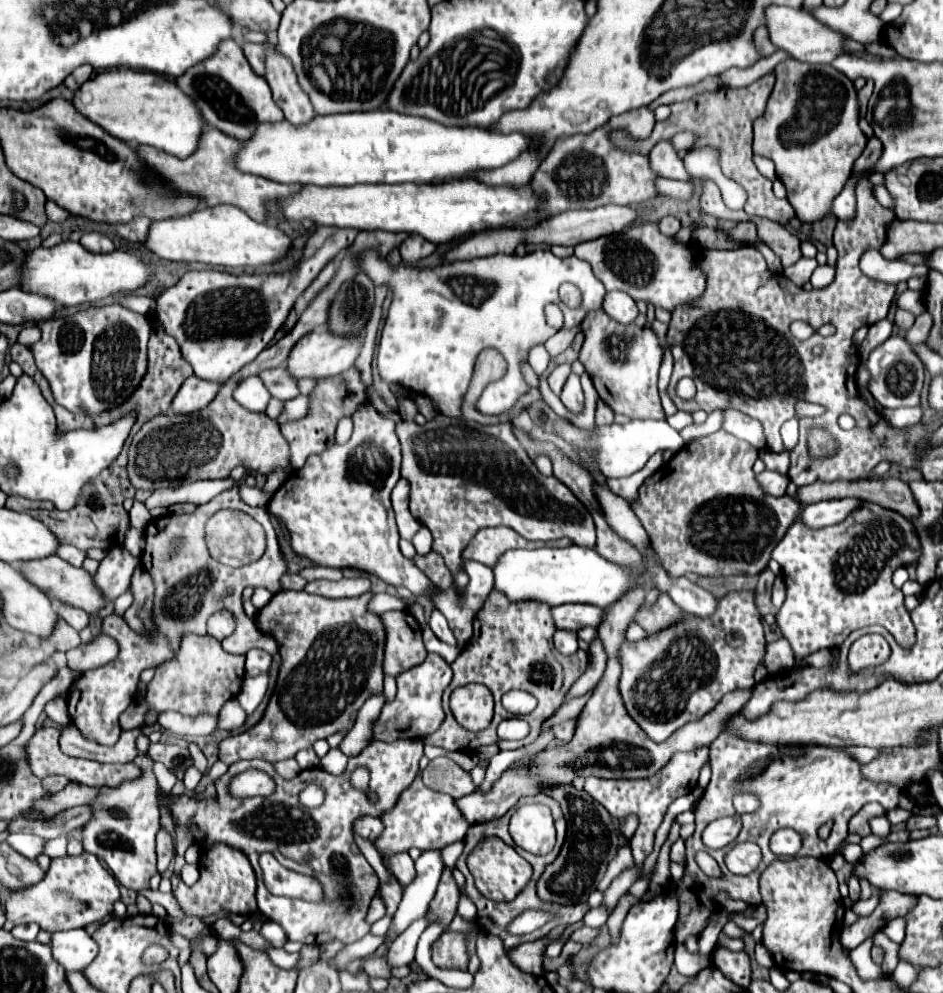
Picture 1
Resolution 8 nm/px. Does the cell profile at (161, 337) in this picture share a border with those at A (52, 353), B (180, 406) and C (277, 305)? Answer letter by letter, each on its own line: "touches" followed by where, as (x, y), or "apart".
A: touches (146, 371)
B: touches (178, 390)
C: touches (175, 341)

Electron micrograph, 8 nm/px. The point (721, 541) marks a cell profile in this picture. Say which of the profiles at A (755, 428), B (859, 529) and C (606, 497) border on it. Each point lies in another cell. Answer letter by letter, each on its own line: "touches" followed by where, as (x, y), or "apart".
A: touches (740, 438)
B: touches (782, 537)
C: touches (641, 523)

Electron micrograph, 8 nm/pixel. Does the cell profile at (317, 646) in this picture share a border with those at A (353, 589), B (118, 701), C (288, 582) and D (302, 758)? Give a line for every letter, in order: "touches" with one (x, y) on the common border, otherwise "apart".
A: touches (334, 597)
B: touches (267, 635)
C: touches (292, 590)
D: touches (302, 749)

